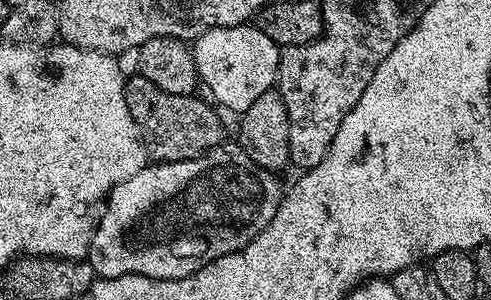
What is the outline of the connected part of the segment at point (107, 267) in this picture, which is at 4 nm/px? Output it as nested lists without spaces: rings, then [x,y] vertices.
[[[237,144],[214,146],[208,154],[184,162],[149,164],[137,176],[117,184],[106,199],[107,211],[91,235],[89,261],[99,278],[140,274],[157,280],[177,280],[221,256],[244,250],[279,211],[281,186],[274,173],[260,170]]]

